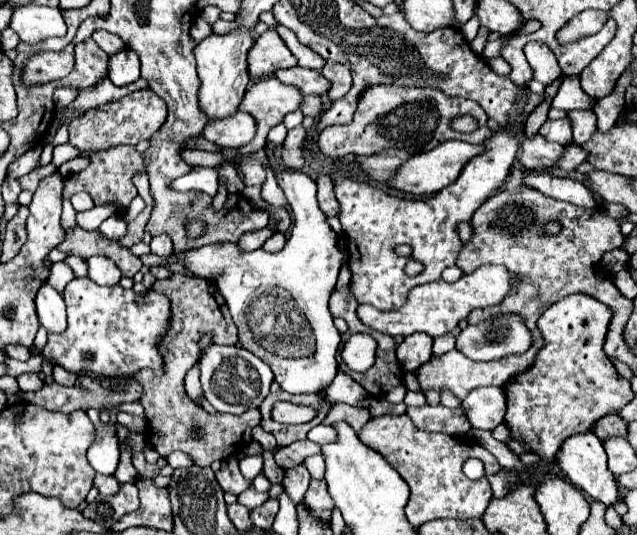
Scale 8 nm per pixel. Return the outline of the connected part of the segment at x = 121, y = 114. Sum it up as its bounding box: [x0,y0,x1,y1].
[69,89,167,151]

